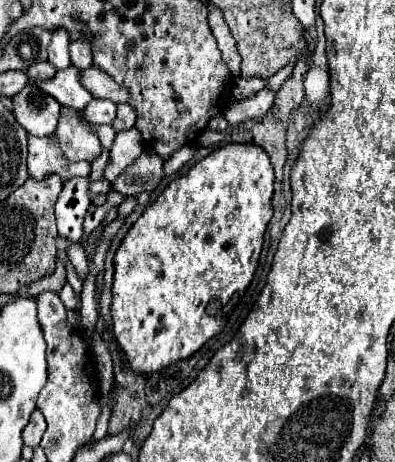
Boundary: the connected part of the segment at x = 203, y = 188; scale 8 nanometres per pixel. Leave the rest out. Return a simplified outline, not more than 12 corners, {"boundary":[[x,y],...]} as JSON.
{"boundary":[[218,147],[114,255],[112,325],[154,373],[222,331],[272,217],[264,149]]}

